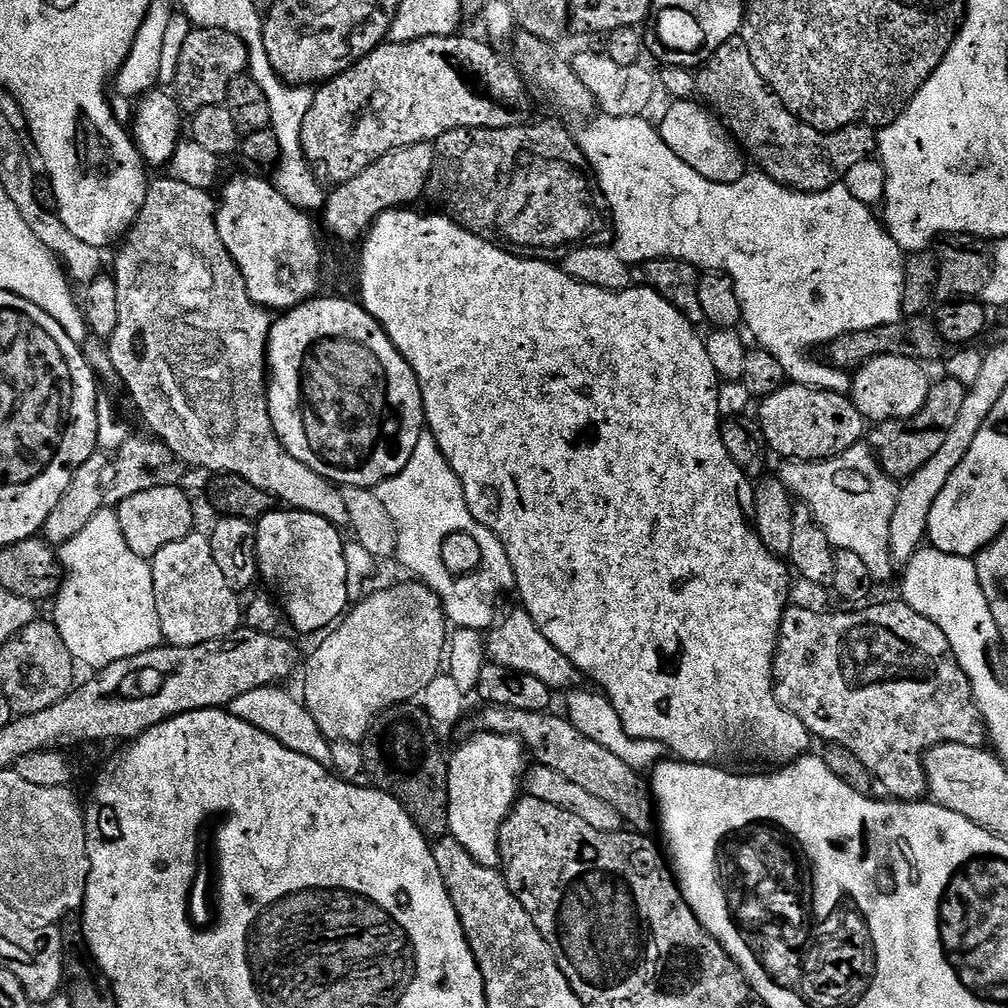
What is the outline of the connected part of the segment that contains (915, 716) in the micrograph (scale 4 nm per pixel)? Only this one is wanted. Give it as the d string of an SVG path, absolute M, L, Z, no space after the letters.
M872 604L857 607L855 610L844 610L835 616L832 612L815 612L812 608L789 607L780 623L780 637L776 643L776 661L772 674L776 686L776 700L787 710L793 712L804 723L813 737L821 736L832 744L841 744L848 752L853 752L870 771L876 775L876 780L888 792L889 797L900 802L916 802L925 795L926 781L922 757L936 745L956 744L981 748L987 741L987 729L974 699L971 682L962 670L951 650L951 644L944 632L922 614L918 614L910 605Z

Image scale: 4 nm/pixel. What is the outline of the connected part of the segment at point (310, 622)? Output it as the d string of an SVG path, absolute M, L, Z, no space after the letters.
M273 510L255 521L255 525L258 572L262 580L264 576L265 582L276 588L275 595L287 623L289 620L300 632L323 633L331 629L350 608L347 594L347 560L344 557L346 540L345 537L340 537L341 529L318 514L295 510Z

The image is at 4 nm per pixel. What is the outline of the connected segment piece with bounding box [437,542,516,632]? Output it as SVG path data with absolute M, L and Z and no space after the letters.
M481 544L482 560L476 572L469 576L459 577L457 582L455 575L446 571L444 578L444 590L440 588L437 594L443 602L445 619L456 628L474 629L481 632L489 631L495 627L498 617L498 604L502 594L515 589L516 576L509 556L501 544Z

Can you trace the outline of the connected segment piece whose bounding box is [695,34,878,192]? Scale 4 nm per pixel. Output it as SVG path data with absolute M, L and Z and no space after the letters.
M743 35L733 36L729 43L723 44L713 56L703 61L695 78L697 93L704 95L703 103L723 121L741 149L760 163L759 171L772 180L777 180L785 188L797 192L824 192L828 188L837 187L853 166L858 166L858 162L869 159L877 151L877 133L867 124L852 124L837 132L820 132L793 115L762 78L762 74L758 74L750 50L744 44Z

